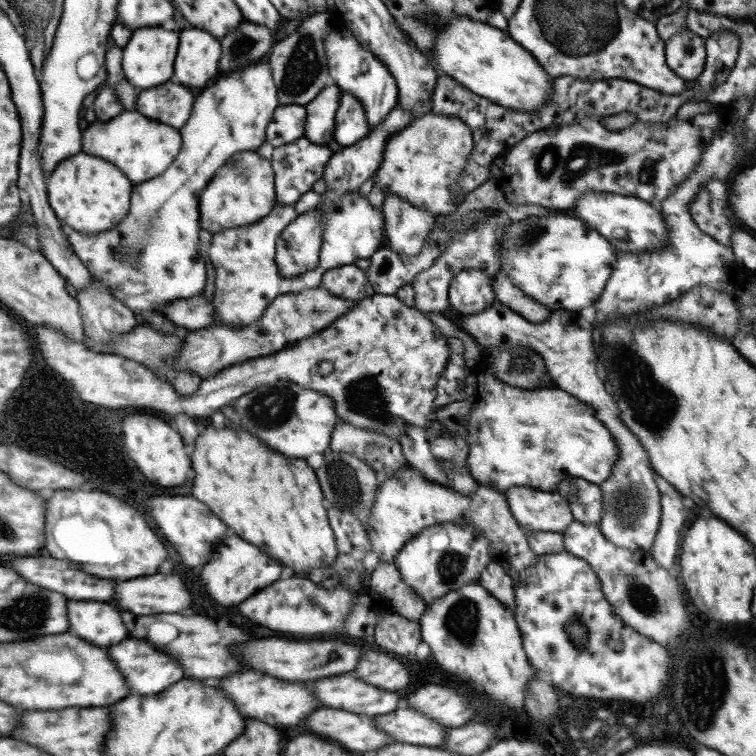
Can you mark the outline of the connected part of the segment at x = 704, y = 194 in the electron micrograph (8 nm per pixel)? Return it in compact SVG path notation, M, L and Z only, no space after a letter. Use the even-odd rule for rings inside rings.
M710 178L699 185L699 190L688 204L688 213L697 228L723 246L730 246L730 236L736 226L722 214L727 206L727 194L728 188L724 182Z

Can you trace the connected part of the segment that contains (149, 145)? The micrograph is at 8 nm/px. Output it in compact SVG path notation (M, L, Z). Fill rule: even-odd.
M123 110L121 114L117 114L115 118L107 120L107 122L101 122L95 118L92 123L88 123L81 135L81 153L85 152L89 156L93 154L97 158L111 162L133 184L159 176L179 153L180 144L178 130L173 130L159 122L153 122L153 120L137 114L135 110L131 110L131 112Z

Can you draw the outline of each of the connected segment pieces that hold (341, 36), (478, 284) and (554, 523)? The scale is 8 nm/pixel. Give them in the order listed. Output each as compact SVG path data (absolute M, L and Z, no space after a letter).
M330 30L324 38L326 65L329 76L340 92L352 94L364 110L368 130L373 130L381 124L385 115L398 104L398 90L394 78L385 65L373 56L364 46L361 46L349 30Z
M475 269L460 270L448 288L448 306L454 312L472 315L496 300L492 289L492 277Z
M511 486L505 492L509 512L516 523L531 532L558 532L574 521L571 504L557 491L537 491L527 486Z

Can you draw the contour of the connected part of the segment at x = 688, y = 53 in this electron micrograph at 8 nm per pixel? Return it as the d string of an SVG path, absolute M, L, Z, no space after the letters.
M684 28L664 42L666 65L684 81L695 80L705 62L704 38Z

